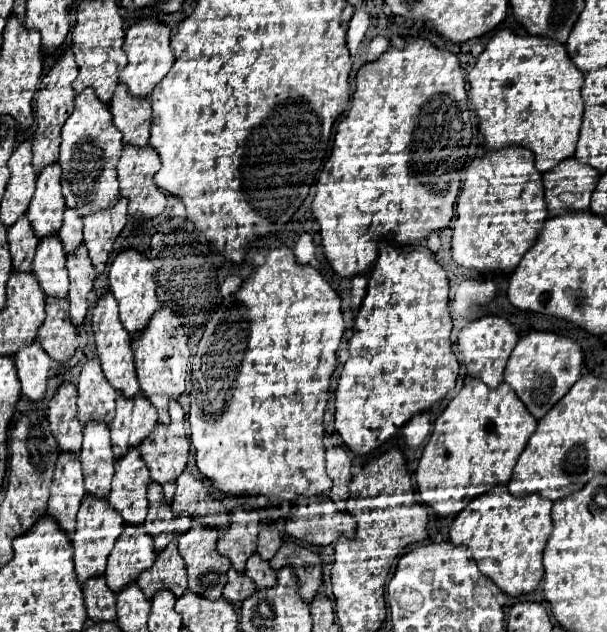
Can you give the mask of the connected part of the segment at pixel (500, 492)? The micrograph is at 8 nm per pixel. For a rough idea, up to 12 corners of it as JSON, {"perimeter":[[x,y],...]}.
{"perimeter":[[506,485],[452,521],[500,591],[538,587],[552,503]]}

